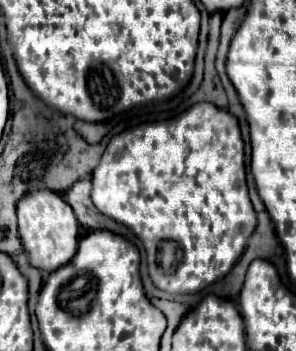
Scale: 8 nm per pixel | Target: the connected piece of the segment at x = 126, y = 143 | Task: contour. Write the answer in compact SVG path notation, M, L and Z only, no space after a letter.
M213 103L193 105L169 125L165 121L141 123L115 135L93 171L91 199L103 215L127 225L141 239L147 251L149 275L155 287L167 293L197 293L225 277L257 225L247 193L239 121Z

